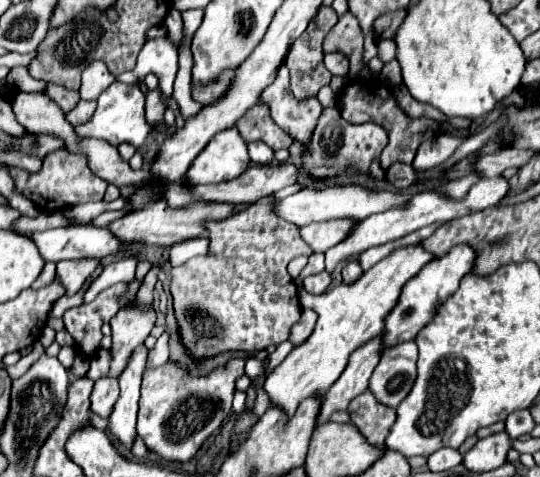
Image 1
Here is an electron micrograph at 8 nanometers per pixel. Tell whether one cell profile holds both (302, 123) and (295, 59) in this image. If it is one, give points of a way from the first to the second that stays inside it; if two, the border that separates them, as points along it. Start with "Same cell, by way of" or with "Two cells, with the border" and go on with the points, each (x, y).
Two cells, with the border (284, 63), (289, 68), (289, 83), (291, 84), (292, 94), (298, 100), (305, 100), (306, 98), (316, 97)

